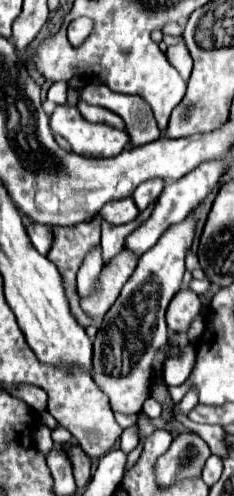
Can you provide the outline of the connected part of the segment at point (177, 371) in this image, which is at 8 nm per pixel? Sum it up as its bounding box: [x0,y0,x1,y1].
[162,344,196,386]

